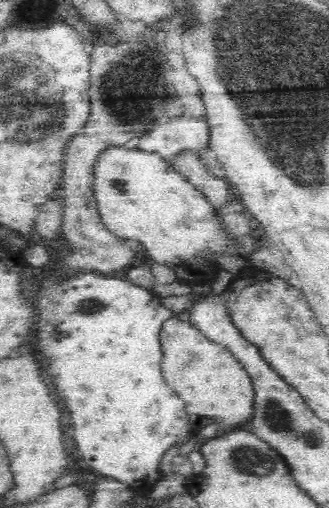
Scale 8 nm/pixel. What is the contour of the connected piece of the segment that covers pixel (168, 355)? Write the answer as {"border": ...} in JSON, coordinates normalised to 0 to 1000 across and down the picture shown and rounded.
{"border":[[[514,626],[489,650],[495,697],[495,740],[520,768],[565,795],[578,839],[666,835],[708,843],[757,831],[769,819],[775,762],[757,734],[705,693],[635,669],[581,634]]]}

